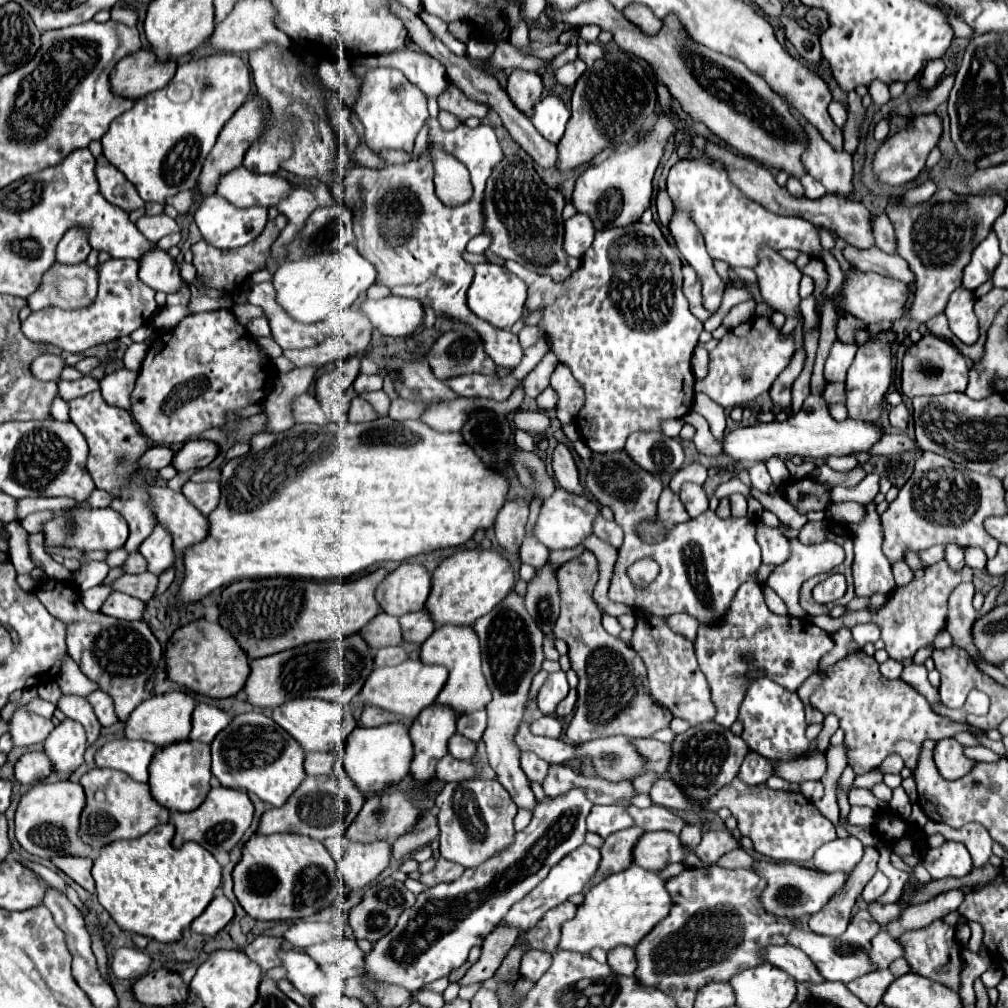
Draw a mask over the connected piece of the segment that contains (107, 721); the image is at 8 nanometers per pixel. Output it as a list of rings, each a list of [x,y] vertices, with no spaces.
[[[95,690],[91,694],[85,696],[85,700],[93,706],[97,720],[101,722],[101,726],[111,726],[117,722],[113,706],[111,706],[111,698],[107,698],[107,694],[103,694],[101,690]]]

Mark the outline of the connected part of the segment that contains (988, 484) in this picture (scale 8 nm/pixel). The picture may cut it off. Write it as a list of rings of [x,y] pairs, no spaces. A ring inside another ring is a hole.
[[[923,452],[915,462],[915,472],[899,490],[899,496],[889,504],[881,516],[883,526],[883,554],[893,560],[903,560],[903,550],[923,550],[933,544],[955,542],[959,546],[979,546],[989,558],[997,552],[997,542],[983,528],[987,516],[1005,514],[1003,484],[991,474],[971,472],[945,456]],[[915,488],[915,500],[913,500]]]

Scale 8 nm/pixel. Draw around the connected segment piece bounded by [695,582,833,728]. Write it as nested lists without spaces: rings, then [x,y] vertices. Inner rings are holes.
[[[745,582],[733,598],[731,614],[727,614],[727,626],[719,626],[719,630],[703,630],[703,626],[699,626],[695,640],[699,666],[709,680],[711,696],[717,706],[715,722],[729,728],[737,720],[739,698],[743,698],[743,694],[739,694],[735,686],[743,682],[745,674],[751,676],[763,672],[773,682],[779,682],[783,688],[795,692],[817,670],[819,660],[831,650],[833,638],[827,636],[825,630],[803,618],[773,614],[761,596],[761,588],[753,582]]]

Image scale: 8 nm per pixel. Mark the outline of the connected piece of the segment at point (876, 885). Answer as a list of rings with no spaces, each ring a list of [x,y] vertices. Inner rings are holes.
[[[877,872],[869,884],[865,886],[863,890],[863,900],[865,902],[871,902],[871,900],[877,900],[881,894],[885,894],[885,890],[889,888],[889,878],[883,874],[883,872]]]

